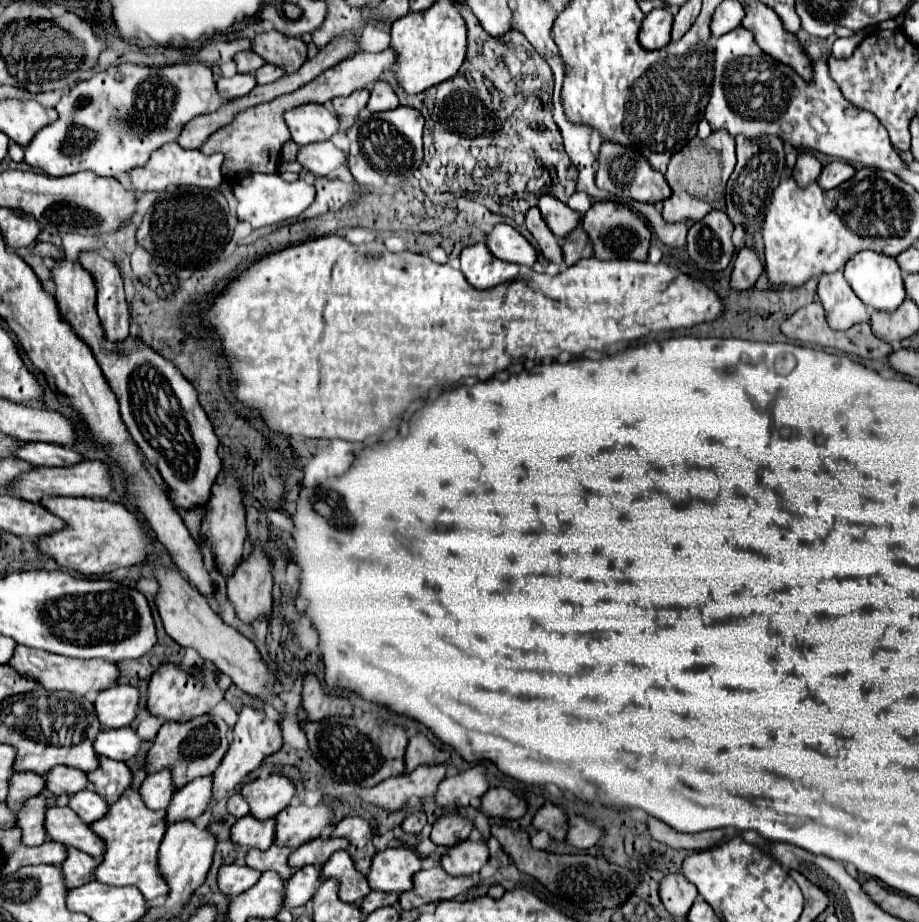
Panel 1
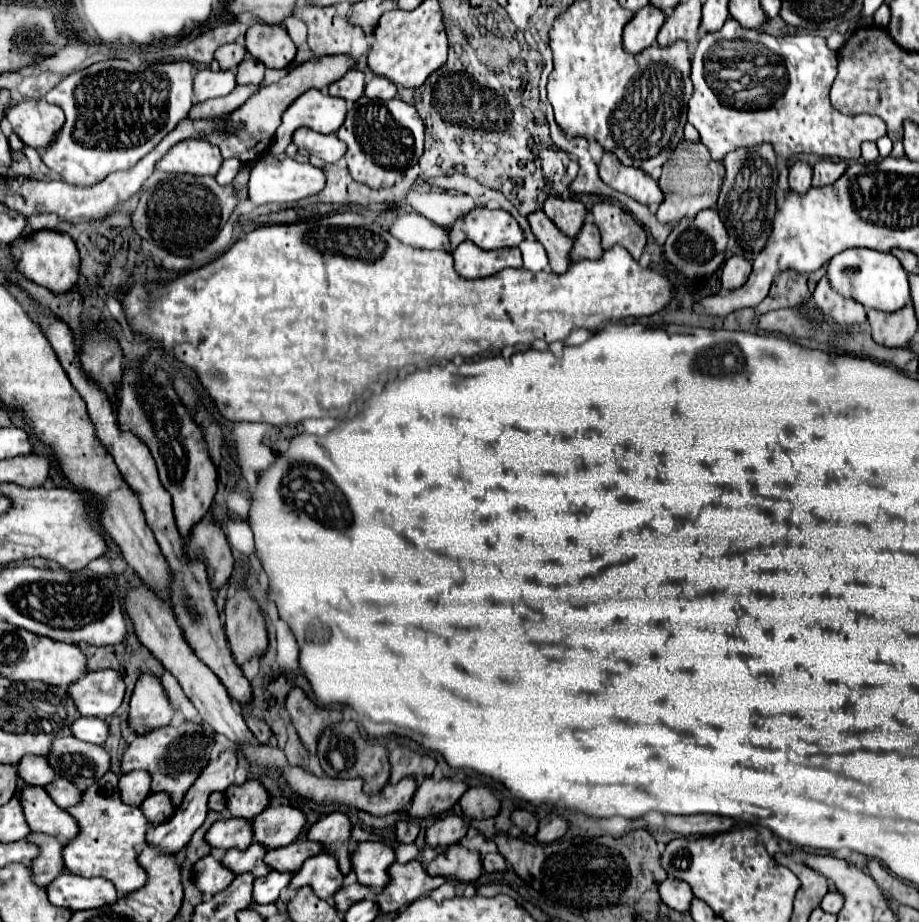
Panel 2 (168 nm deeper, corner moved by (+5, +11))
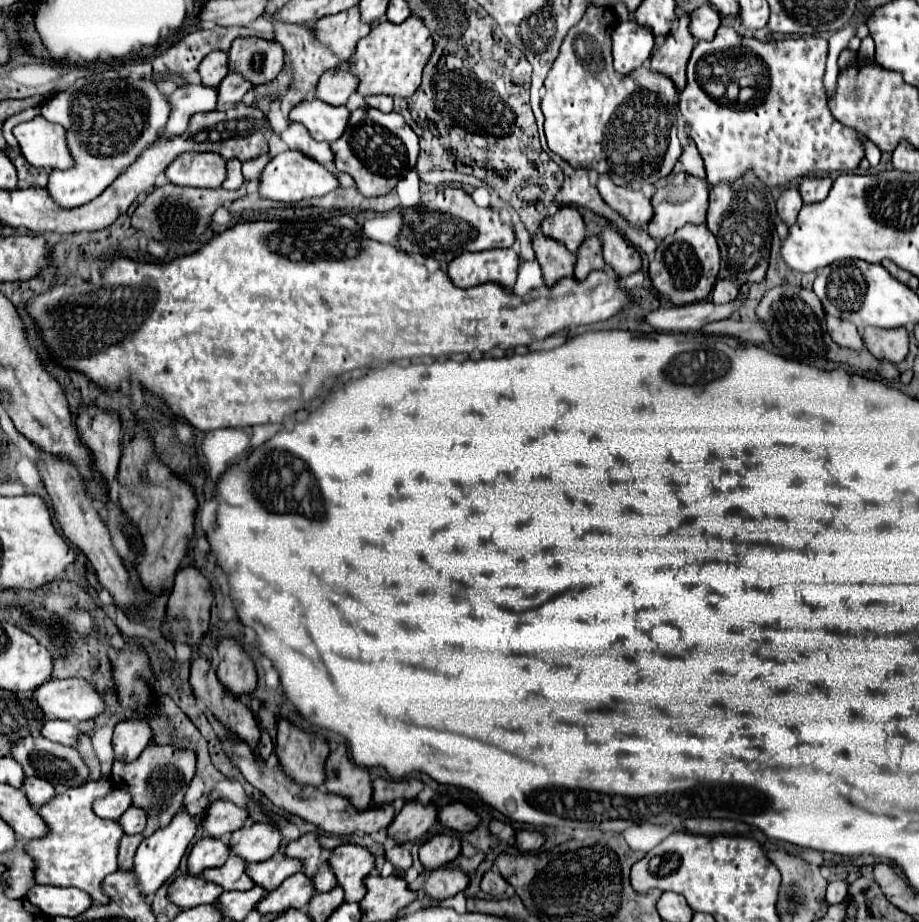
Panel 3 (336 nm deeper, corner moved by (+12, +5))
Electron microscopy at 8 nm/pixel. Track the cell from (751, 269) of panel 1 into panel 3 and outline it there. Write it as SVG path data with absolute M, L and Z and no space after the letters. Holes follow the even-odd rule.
M721 280L715 284L715 290L713 290L713 302L715 304L727 304L731 300L735 300L739 294L739 288L731 282L731 280Z

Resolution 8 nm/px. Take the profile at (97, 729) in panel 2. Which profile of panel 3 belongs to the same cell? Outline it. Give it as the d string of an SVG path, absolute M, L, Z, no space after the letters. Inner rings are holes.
M45 720L43 722L43 730L39 732L43 738L51 740L51 742L59 742L65 746L75 746L79 730L77 726L73 726L71 722L63 722L63 720Z

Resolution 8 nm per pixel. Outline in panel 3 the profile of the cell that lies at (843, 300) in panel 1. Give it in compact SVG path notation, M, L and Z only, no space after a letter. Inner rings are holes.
M827 316L827 332L843 348L857 350L857 352L863 348L863 340L861 340L855 324L851 324L851 322Z

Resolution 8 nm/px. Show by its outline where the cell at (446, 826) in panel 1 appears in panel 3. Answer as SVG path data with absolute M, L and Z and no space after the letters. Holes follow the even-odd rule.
M437 834L419 848L419 860L427 870L437 870L453 862L461 852L461 842L451 834Z

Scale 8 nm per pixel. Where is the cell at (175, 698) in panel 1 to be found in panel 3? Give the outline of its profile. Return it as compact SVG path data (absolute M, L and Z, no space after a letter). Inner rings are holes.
M125 720L115 726L113 732L113 752L115 760L131 762L135 760L151 740L151 728L143 720Z

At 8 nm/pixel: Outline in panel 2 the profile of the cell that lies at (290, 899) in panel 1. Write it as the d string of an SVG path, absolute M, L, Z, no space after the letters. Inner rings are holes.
M270 872L268 876L254 880L254 902L270 904L276 902L280 892L290 884L292 872Z

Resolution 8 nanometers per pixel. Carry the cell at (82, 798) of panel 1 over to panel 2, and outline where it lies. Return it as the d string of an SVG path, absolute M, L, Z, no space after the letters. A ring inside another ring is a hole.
M58 778L52 784L48 784L46 792L64 810L72 808L74 804L78 804L82 800L82 790L76 784L70 784L70 780L66 780L66 778Z

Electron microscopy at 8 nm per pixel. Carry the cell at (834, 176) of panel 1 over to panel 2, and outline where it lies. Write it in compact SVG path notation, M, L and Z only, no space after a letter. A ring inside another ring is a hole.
M822 158L814 164L814 176L812 176L812 186L828 186L834 184L844 170L848 168L848 164L844 160L830 160L830 158Z

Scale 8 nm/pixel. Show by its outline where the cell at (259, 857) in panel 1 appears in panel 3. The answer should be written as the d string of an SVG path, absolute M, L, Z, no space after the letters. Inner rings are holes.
M229 856L229 860L219 868L203 870L201 876L221 886L223 890L251 890L255 886L251 878L245 874L245 862L237 856Z

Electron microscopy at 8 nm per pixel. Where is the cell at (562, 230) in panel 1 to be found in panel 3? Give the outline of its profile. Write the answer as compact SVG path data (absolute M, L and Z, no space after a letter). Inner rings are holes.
M559 208L555 216L549 216L543 224L541 230L547 238L553 238L561 242L569 252L577 252L583 238L585 238L585 224L577 208Z

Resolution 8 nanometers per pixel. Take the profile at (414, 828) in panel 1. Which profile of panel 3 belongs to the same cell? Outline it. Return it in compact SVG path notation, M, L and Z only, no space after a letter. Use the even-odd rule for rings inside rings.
M393 846L385 852L385 860L389 860L397 870L407 870L411 866L411 852L405 846Z

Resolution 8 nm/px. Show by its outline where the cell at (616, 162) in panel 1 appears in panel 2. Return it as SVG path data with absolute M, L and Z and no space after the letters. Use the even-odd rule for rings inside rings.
M604 152L598 170L600 170L600 178L610 188L628 194L646 206L656 206L664 200L658 182L650 174L640 172L640 168L624 166L618 160L618 156L614 156L614 152Z

